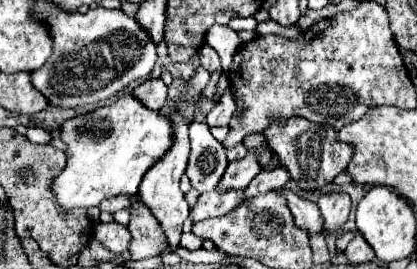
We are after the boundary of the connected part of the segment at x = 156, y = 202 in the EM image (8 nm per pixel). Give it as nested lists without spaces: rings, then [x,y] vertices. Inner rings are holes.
[[[198,67],[194,77],[186,83],[186,93],[182,95],[180,101],[174,103],[166,103],[164,109],[160,109],[162,113],[168,113],[172,117],[172,125],[174,125],[174,145],[170,147],[170,151],[152,165],[152,169],[148,169],[148,173],[144,175],[140,189],[138,189],[138,197],[140,201],[152,211],[152,215],[156,217],[156,221],[160,223],[160,229],[166,237],[168,247],[162,253],[170,253],[176,251],[180,247],[180,235],[182,235],[182,223],[188,219],[188,203],[184,201],[184,195],[180,191],[180,177],[186,171],[186,163],[188,163],[188,153],[190,153],[190,139],[188,139],[188,127],[192,123],[192,111],[194,111],[194,97],[198,97],[202,93],[202,89],[208,85],[210,81],[210,73],[204,67]]]

